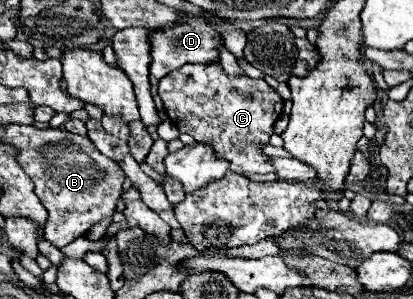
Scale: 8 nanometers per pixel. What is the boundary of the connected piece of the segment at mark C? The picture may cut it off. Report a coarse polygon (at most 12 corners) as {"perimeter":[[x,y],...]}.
{"perimeter":[[218,62],[158,82],[176,128],[236,174],[274,172],[258,146],[284,100]]}

